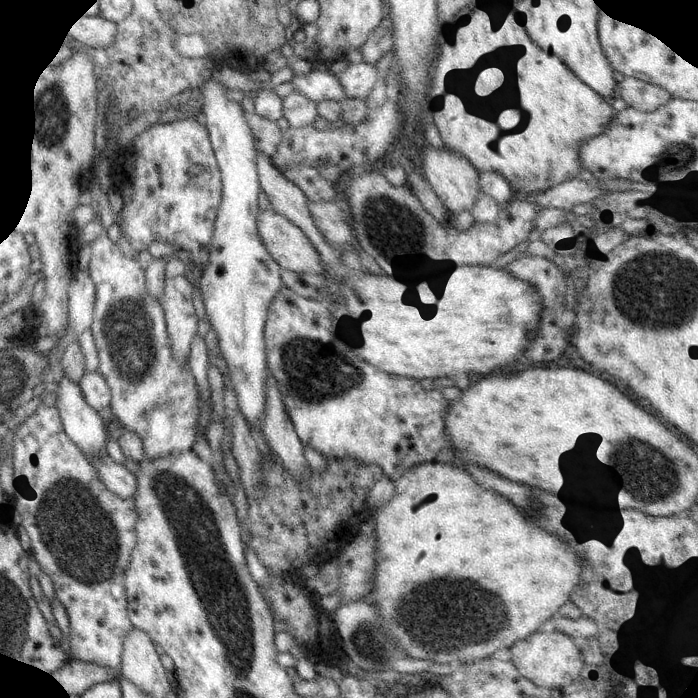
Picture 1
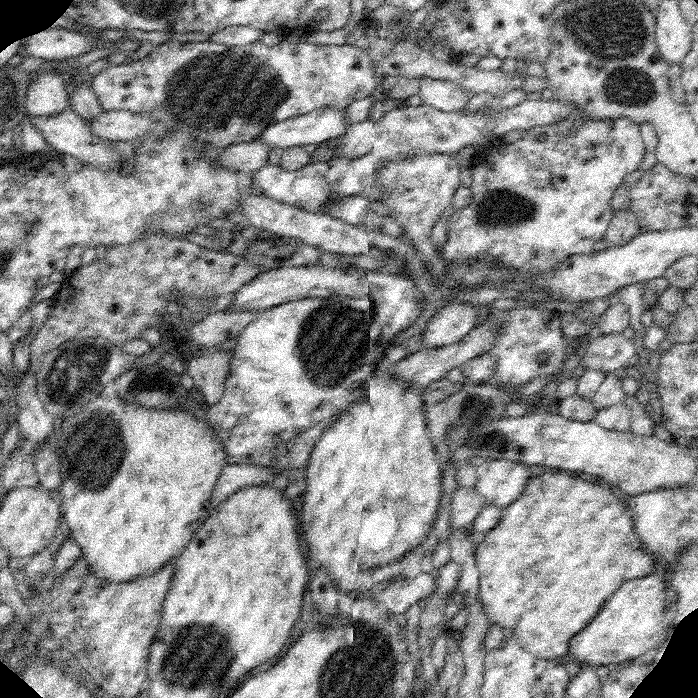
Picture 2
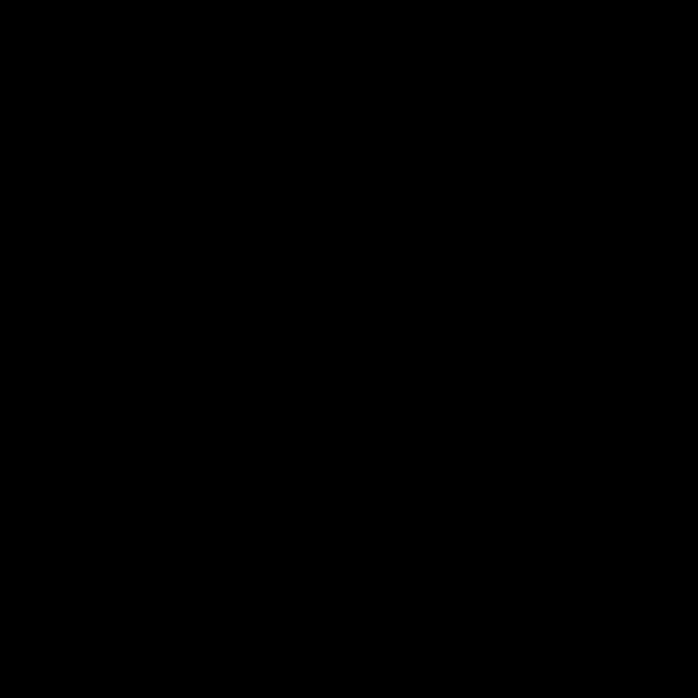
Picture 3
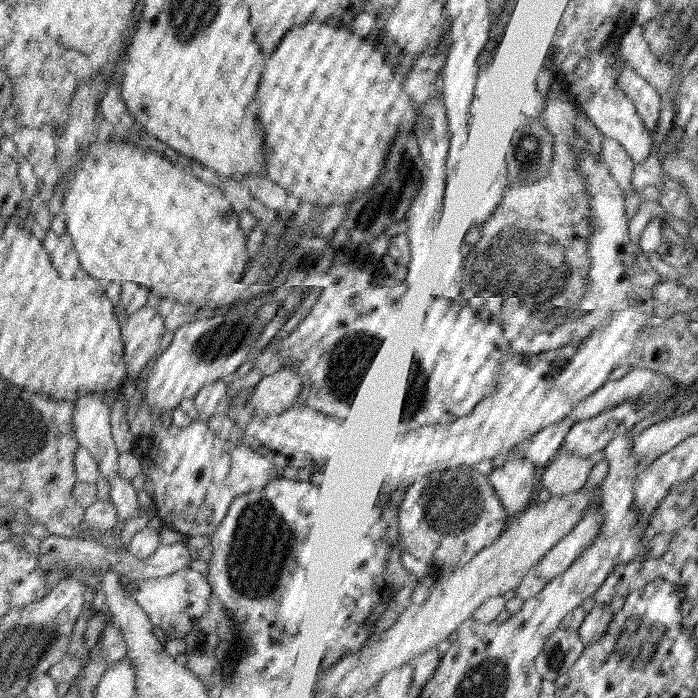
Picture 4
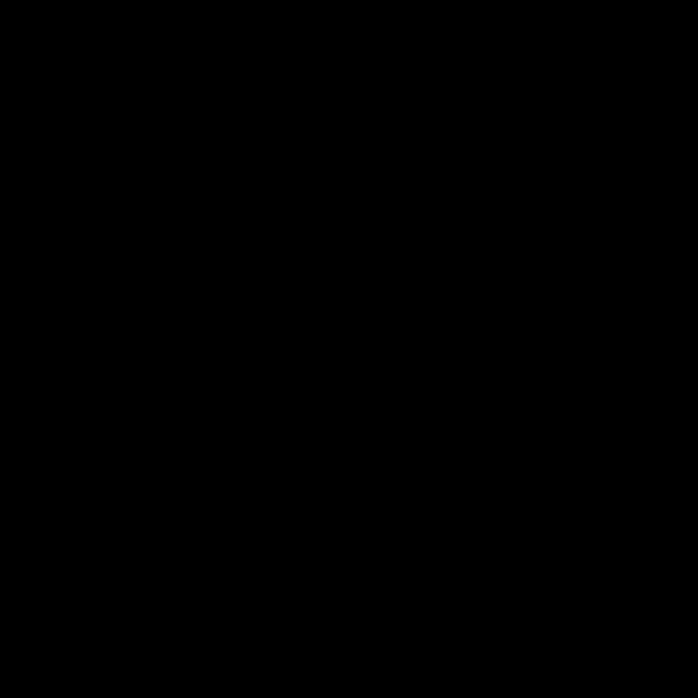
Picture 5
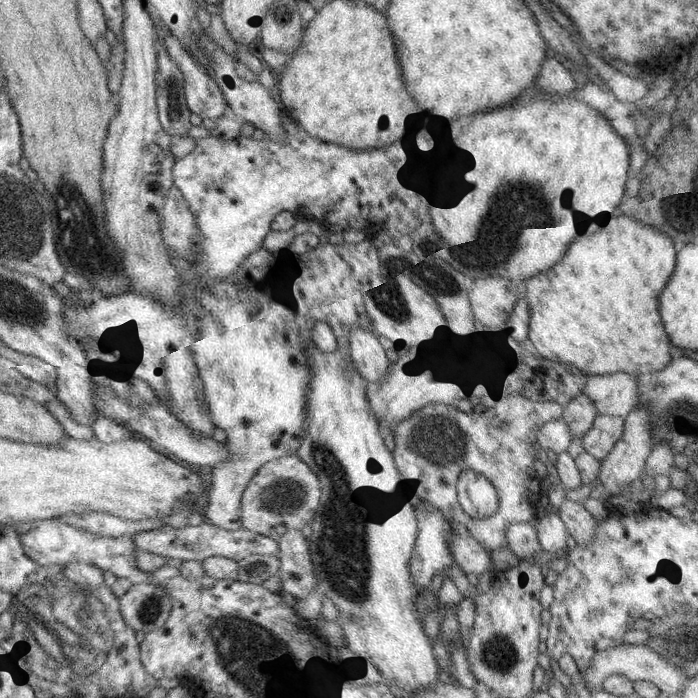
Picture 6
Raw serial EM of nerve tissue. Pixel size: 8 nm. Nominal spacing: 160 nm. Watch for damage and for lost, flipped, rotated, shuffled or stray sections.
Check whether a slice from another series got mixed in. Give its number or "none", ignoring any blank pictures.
none

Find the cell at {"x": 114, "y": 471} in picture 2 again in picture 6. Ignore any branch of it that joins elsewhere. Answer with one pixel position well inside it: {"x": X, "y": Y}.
{"x": 338, "y": 86}

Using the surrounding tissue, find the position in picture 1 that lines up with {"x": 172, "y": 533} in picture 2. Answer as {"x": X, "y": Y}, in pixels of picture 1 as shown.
{"x": 539, "y": 513}

